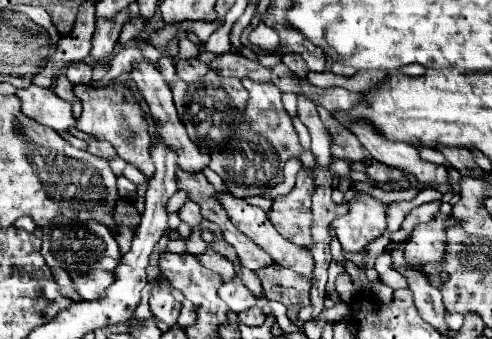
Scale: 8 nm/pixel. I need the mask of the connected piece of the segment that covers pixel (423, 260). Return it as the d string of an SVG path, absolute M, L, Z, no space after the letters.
M437 216L427 224L417 224L403 248L405 260L417 270L421 270L425 264L443 262L447 250L445 230L455 224L457 220L453 220L453 216Z

